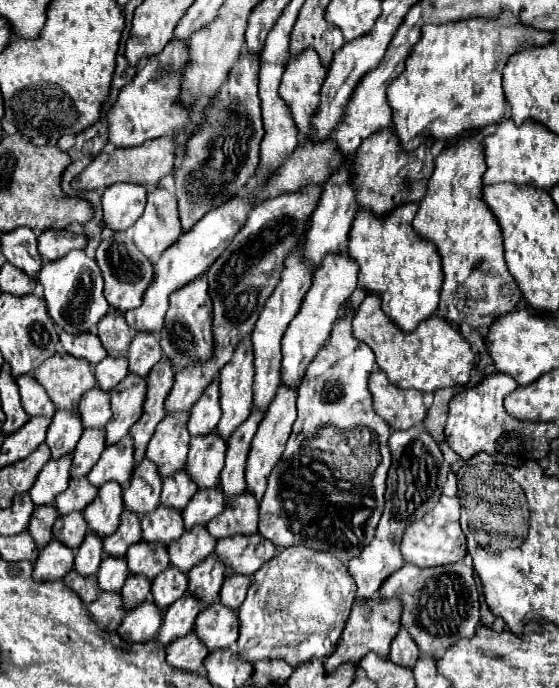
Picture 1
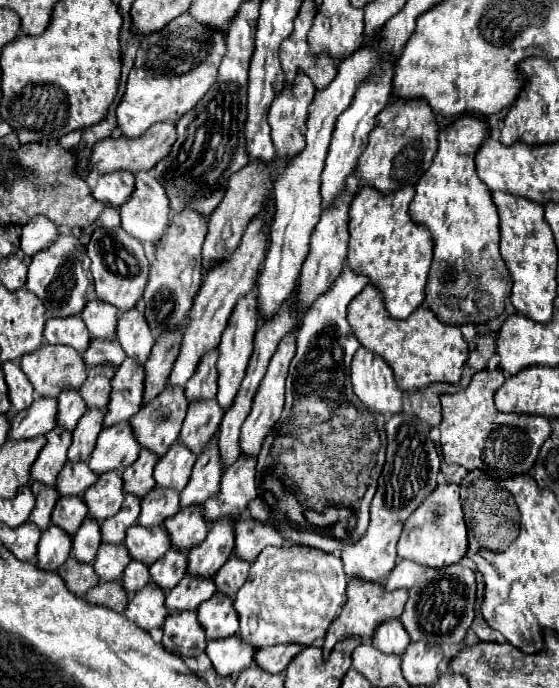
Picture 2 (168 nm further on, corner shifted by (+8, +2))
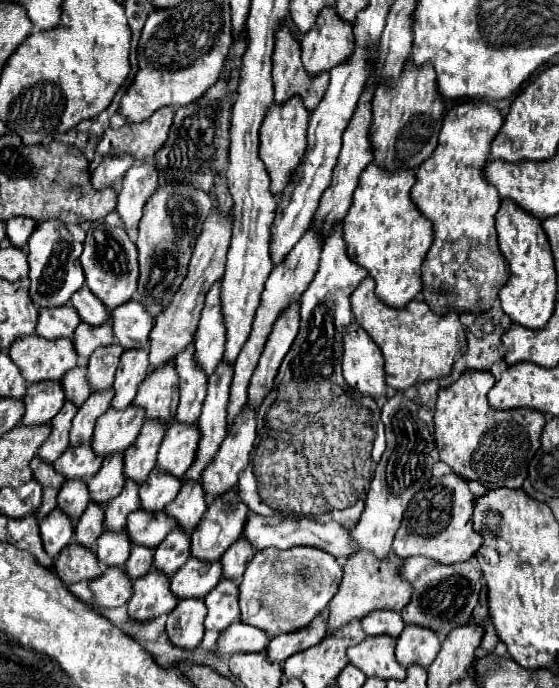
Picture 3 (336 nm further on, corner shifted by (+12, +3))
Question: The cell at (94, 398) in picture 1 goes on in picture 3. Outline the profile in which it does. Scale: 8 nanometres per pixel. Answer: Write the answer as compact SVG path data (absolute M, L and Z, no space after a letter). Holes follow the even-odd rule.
M108 345L108 347L100 347L96 349L90 359L88 359L88 385L92 391L102 391L102 389L110 389L114 383L114 373L118 367L118 359L122 355L122 347L120 345Z

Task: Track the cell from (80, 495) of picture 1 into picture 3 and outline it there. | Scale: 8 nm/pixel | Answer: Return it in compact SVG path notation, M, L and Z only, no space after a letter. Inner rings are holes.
M90 445L68 447L62 457L54 461L54 469L64 475L64 479L90 479L100 469L102 459L94 455Z

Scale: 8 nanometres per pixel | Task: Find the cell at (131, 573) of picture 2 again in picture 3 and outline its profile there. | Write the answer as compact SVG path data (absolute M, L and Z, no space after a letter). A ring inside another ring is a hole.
M132 547L132 553L124 565L124 571L126 575L136 581L140 579L142 575L146 575L150 569L152 569L152 551L148 551L146 547Z

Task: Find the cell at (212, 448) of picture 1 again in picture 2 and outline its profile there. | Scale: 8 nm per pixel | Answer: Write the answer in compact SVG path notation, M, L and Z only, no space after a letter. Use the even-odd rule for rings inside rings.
M194 400L188 404L188 414L182 424L180 442L186 444L196 456L202 452L204 444L212 438L218 430L224 410L218 406L216 400Z

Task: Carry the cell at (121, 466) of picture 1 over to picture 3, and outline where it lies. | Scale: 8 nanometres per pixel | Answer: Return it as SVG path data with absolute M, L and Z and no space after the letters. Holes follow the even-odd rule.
M130 405L124 411L108 409L96 423L92 449L98 457L108 457L112 453L124 453L138 437L144 423L144 411Z

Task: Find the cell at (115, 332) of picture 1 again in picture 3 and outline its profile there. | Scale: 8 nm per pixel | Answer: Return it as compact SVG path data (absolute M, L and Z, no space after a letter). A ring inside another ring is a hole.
M86 285L72 295L70 303L74 305L74 309L82 317L82 321L88 323L88 325L92 325L92 327L104 325L110 319L108 309L104 307L104 303L96 295L92 295L92 291Z

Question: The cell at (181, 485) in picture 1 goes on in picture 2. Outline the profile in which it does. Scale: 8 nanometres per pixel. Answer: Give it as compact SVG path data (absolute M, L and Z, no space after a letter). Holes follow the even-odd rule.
M182 442L172 444L172 448L168 448L164 458L160 458L158 464L154 466L156 486L184 490L192 474L194 462L196 462L196 456Z

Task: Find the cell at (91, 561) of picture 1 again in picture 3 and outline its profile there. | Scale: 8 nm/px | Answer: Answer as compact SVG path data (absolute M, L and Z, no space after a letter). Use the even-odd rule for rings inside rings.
M90 503L84 511L84 515L78 519L74 527L74 541L92 549L96 539L102 535L104 527L104 507L98 507L96 503Z

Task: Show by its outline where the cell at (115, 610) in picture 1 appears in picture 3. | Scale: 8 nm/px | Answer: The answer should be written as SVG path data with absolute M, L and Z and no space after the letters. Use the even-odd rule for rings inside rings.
M110 567L104 575L90 581L90 589L94 593L94 601L104 609L126 605L132 597L132 581L118 567Z

